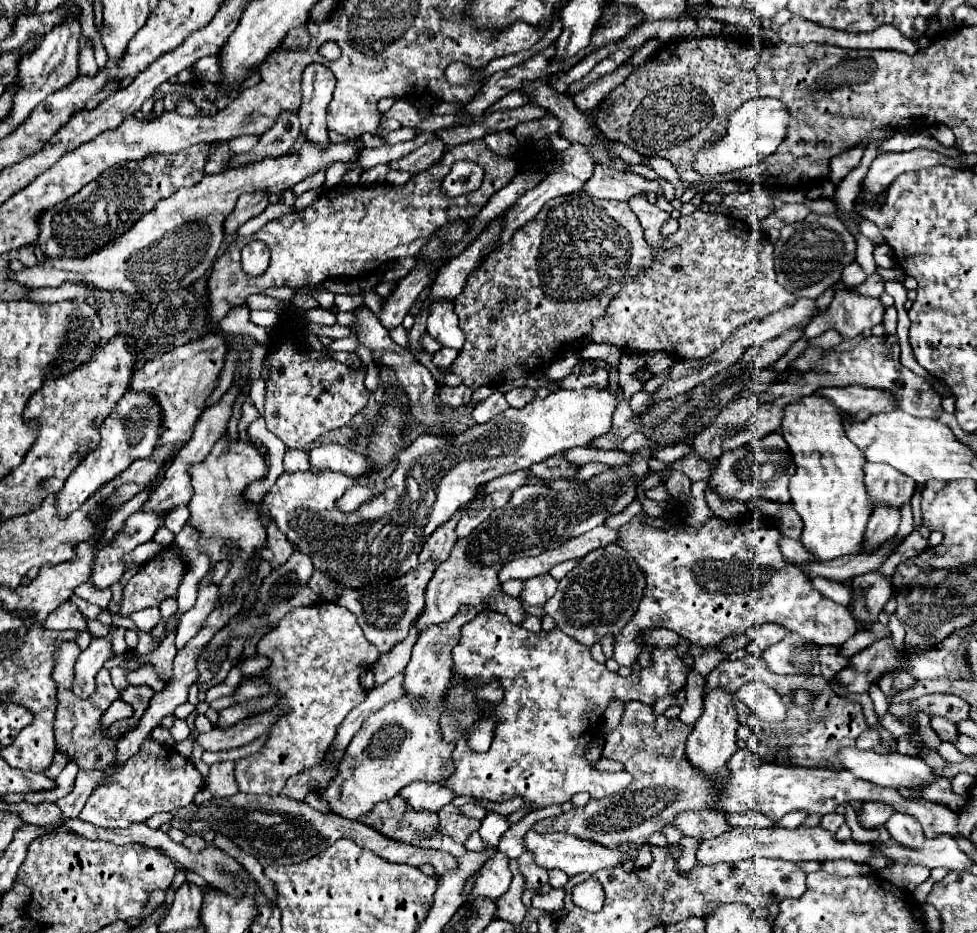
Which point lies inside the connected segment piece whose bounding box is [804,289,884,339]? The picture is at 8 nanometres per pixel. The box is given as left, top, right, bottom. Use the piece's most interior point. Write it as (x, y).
(850, 313)

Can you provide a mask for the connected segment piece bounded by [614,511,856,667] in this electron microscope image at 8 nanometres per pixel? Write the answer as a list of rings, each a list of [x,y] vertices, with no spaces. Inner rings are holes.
[[[748,511],[738,519],[720,519],[712,515],[706,523],[698,527],[686,525],[682,517],[676,515],[670,519],[670,525],[666,529],[648,525],[646,515],[642,513],[630,519],[626,525],[622,525],[616,543],[626,553],[630,553],[636,565],[644,571],[646,587],[638,611],[624,625],[624,629],[614,635],[616,663],[622,667],[632,667],[638,661],[638,655],[646,643],[642,639],[642,633],[646,629],[658,629],[658,627],[670,629],[688,639],[690,645],[698,647],[714,647],[730,635],[742,635],[750,627],[758,627],[764,623],[782,625],[790,633],[798,633],[802,639],[818,647],[824,645],[840,647],[844,641],[848,641],[856,633],[856,625],[854,619],[850,617],[848,607],[842,607],[832,599],[820,595],[806,577],[806,573],[798,565],[792,565],[784,559],[780,551],[780,539],[782,533],[776,527],[776,523],[772,523],[770,517],[758,511]]]

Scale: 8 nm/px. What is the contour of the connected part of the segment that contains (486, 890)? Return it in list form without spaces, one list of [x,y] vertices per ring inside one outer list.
[[[496,853],[492,861],[486,861],[484,867],[480,869],[472,891],[468,893],[468,903],[474,903],[478,897],[486,897],[490,901],[496,901],[502,897],[512,881],[512,873],[508,867],[508,859],[502,853]]]

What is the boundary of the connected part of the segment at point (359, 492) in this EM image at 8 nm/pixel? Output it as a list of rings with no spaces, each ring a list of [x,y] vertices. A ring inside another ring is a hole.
[[[362,475],[362,477],[360,477],[360,485],[352,487],[352,489],[348,489],[348,493],[344,493],[344,497],[338,501],[338,507],[340,507],[342,511],[352,513],[352,511],[358,509],[364,501],[368,501],[368,499],[372,499],[372,497],[376,495],[376,491],[370,489],[370,487],[366,485],[366,481],[368,481],[368,477]]]

